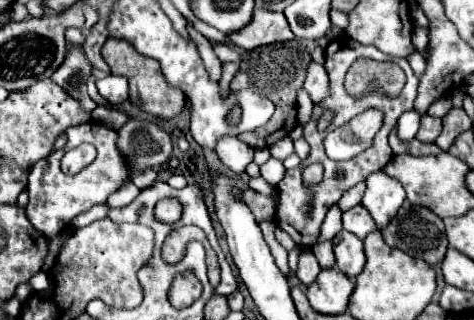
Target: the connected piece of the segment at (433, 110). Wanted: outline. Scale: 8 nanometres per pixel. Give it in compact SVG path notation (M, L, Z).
M441 97L441 99L437 99L431 107L429 107L429 115L433 115L433 117L445 117L445 113L449 111L453 107L453 103L451 103L451 99L449 97Z

